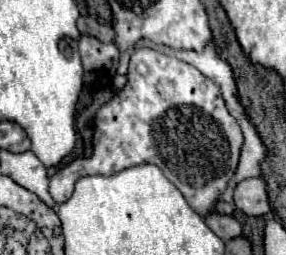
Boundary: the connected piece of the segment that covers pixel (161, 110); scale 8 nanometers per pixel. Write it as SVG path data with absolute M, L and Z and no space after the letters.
M135 48L125 88L95 114L93 156L79 158L59 170L51 178L49 192L53 200L61 204L71 198L75 182L83 176L111 176L137 164L155 164L181 190L189 206L205 216L215 210L215 202L235 174L241 142L243 134L225 110L217 86L213 86L209 78L173 56L165 56L151 48Z

